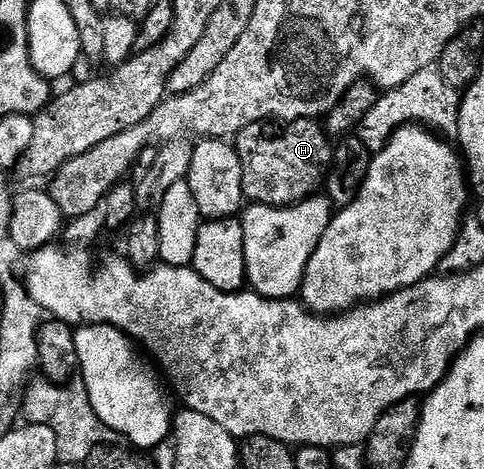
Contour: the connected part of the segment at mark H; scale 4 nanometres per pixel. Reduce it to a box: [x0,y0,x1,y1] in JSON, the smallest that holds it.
[233,119,333,208]

